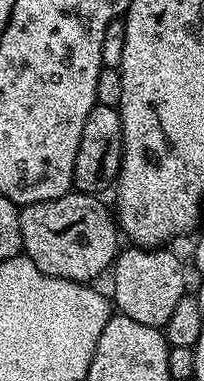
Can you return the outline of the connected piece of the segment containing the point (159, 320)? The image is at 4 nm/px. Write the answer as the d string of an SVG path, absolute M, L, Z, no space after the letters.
M129 246L129 249L118 251L117 259L111 265L111 277L113 276L113 296L111 292L111 300L115 305L116 311L127 318L135 318L135 322L143 322L143 326L151 326L152 328L164 329L167 318L171 318L171 314L175 311L175 306L187 294L185 288L185 268L181 265L181 260L173 252L168 252L170 249L165 246L158 246L156 248L143 248L140 246Z

